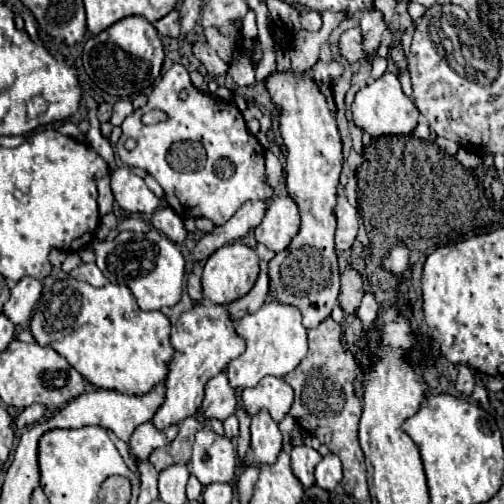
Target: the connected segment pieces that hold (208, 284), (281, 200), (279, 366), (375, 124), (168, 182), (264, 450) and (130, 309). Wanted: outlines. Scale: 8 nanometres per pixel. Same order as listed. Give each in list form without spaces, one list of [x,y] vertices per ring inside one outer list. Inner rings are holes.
[[[242,242],[224,244],[204,264],[204,274],[202,274],[204,298],[210,300],[212,304],[230,304],[234,300],[242,298],[244,294],[248,294],[252,290],[256,278],[258,278],[258,256],[256,256],[256,252]]]
[[[278,196],[268,204],[264,220],[254,228],[256,240],[268,250],[282,252],[300,230],[300,212],[292,196]]]
[[[276,300],[266,302],[260,310],[244,316],[236,326],[236,332],[246,340],[246,352],[228,364],[228,378],[236,390],[256,386],[264,376],[286,376],[296,370],[308,350],[300,308]]]
[[[386,72],[384,76],[362,88],[352,104],[352,114],[356,126],[360,126],[364,132],[368,132],[374,138],[382,134],[410,134],[418,126],[418,116],[420,116],[414,102],[404,94],[396,72]]]
[[[172,64],[172,68],[162,74],[160,82],[148,94],[148,104],[144,108],[138,108],[132,116],[128,116],[124,120],[122,136],[116,144],[116,152],[124,164],[138,166],[158,180],[158,184],[164,188],[168,204],[180,218],[208,218],[216,226],[220,226],[244,202],[248,202],[248,200],[268,202],[274,194],[272,186],[266,182],[264,148],[256,140],[256,136],[252,136],[246,130],[246,122],[244,122],[240,110],[232,102],[218,102],[212,96],[196,90],[182,64]],[[150,110],[162,110],[168,118],[154,126],[146,126],[146,124],[142,124],[140,118],[142,118],[142,114],[146,114]],[[128,138],[136,138],[138,146],[134,150],[124,148],[124,142]]]
[[[260,410],[252,416],[250,434],[252,440],[248,448],[248,464],[274,464],[278,452],[282,450],[282,432],[268,410]]]
[[[74,278],[56,280],[54,286],[44,290],[42,298],[38,300],[30,330],[40,346],[52,346],[56,352],[60,352],[90,384],[134,396],[146,394],[156,384],[164,382],[168,376],[170,360],[174,356],[174,348],[170,344],[170,320],[162,312],[140,310],[130,288],[122,284],[106,284],[102,288],[94,288],[88,282]]]

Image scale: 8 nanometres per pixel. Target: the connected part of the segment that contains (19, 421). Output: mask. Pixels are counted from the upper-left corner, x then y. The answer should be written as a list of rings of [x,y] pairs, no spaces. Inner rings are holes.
[[[32,404],[32,406],[28,406],[28,408],[16,418],[16,426],[18,426],[18,428],[30,426],[30,424],[38,422],[38,420],[44,418],[44,416],[46,416],[46,406],[42,406],[42,404]]]

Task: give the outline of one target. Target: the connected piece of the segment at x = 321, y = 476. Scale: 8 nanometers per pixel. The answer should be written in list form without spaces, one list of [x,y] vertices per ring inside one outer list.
[[[328,454],[316,466],[316,486],[322,490],[334,490],[342,480],[342,464],[336,454]]]

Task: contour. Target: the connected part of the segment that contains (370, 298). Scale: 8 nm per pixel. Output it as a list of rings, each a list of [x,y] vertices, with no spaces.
[[[364,294],[362,304],[356,310],[356,316],[360,318],[360,322],[374,322],[376,320],[376,312],[378,312],[378,304],[374,300],[374,294]]]

